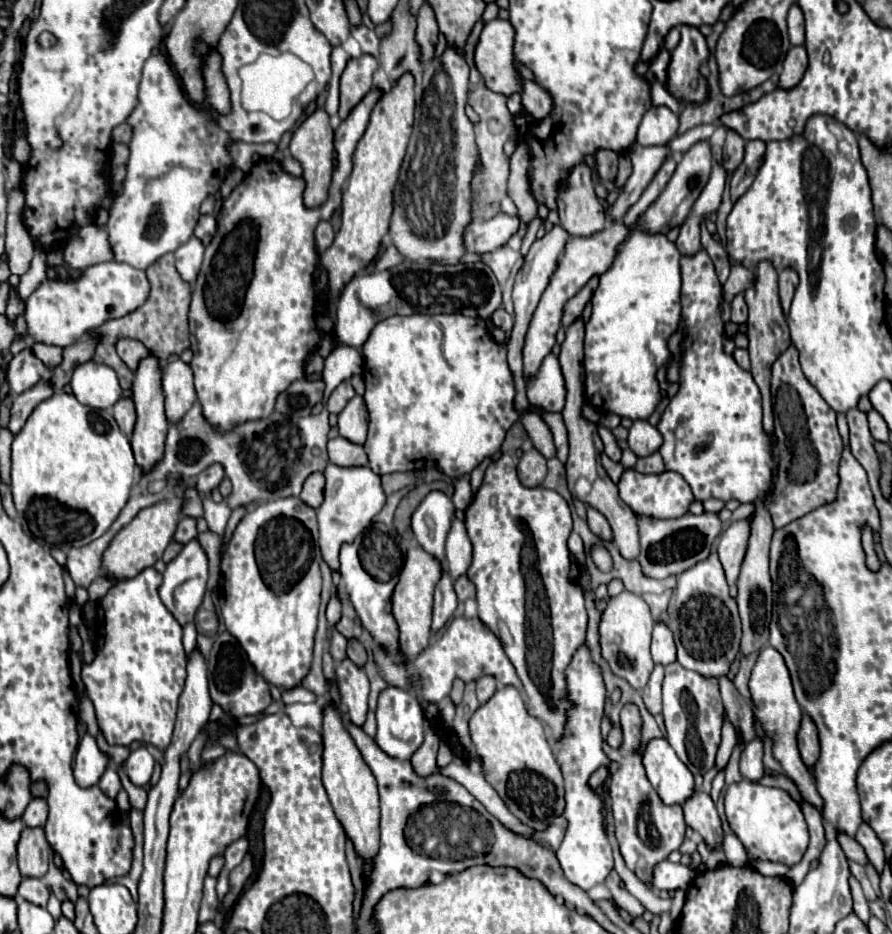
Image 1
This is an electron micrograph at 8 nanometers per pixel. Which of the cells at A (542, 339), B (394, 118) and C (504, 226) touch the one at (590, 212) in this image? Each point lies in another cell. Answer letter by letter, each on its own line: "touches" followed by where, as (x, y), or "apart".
A: touches (592, 234)
B: apart
C: apart

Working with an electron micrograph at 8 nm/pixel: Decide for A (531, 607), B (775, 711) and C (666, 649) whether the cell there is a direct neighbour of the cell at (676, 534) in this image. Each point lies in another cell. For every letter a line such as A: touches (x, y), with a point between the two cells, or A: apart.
A: apart
B: apart
C: apart

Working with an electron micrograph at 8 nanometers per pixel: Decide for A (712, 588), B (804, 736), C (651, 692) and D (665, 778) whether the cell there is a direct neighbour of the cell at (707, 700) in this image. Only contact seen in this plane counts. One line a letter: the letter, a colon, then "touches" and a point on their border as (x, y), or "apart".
A: touches (695, 671)
B: apart
C: touches (661, 689)
D: touches (678, 756)

